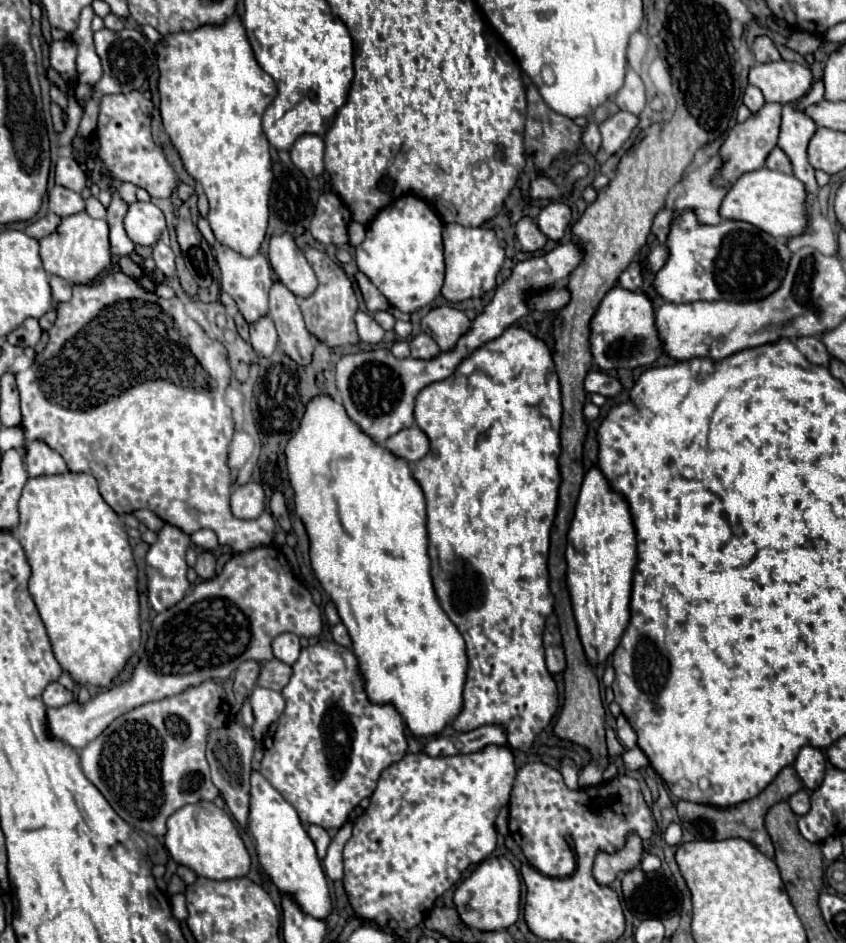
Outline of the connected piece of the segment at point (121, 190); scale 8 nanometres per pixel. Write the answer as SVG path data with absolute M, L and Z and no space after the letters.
M122 182L122 184L118 186L118 194L120 194L120 198L122 198L126 204L132 204L132 202L136 200L136 186L130 184L130 182Z

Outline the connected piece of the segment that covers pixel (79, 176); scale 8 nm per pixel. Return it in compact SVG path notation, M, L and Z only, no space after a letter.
M58 158L58 162L56 162L56 184L70 188L74 192L82 192L82 188L86 186L86 176L74 158Z

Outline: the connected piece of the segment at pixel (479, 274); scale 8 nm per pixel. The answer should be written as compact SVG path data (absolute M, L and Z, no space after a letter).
M446 224L442 230L444 238L444 260L446 260L446 280L442 286L442 296L450 302L460 302L466 298L482 296L496 286L496 274L504 264L504 248L500 246L494 230L490 228L468 228L462 224Z

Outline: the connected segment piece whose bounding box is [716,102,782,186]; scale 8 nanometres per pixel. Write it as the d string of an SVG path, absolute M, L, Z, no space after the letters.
M770 102L770 104L764 104L756 114L752 114L748 120L736 124L722 150L720 150L720 156L724 158L724 168L720 172L720 176L716 178L716 184L724 184L724 186L730 186L740 174L744 172L750 172L750 170L756 170L756 168L762 168L764 166L764 160L768 156L768 152L776 146L778 142L778 132L780 132L780 120L782 120L782 104L778 102Z

